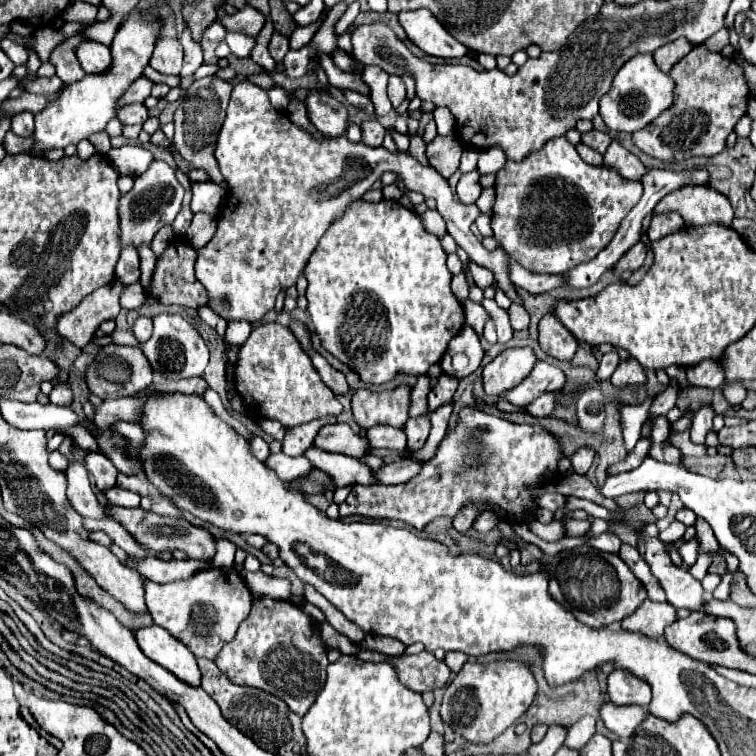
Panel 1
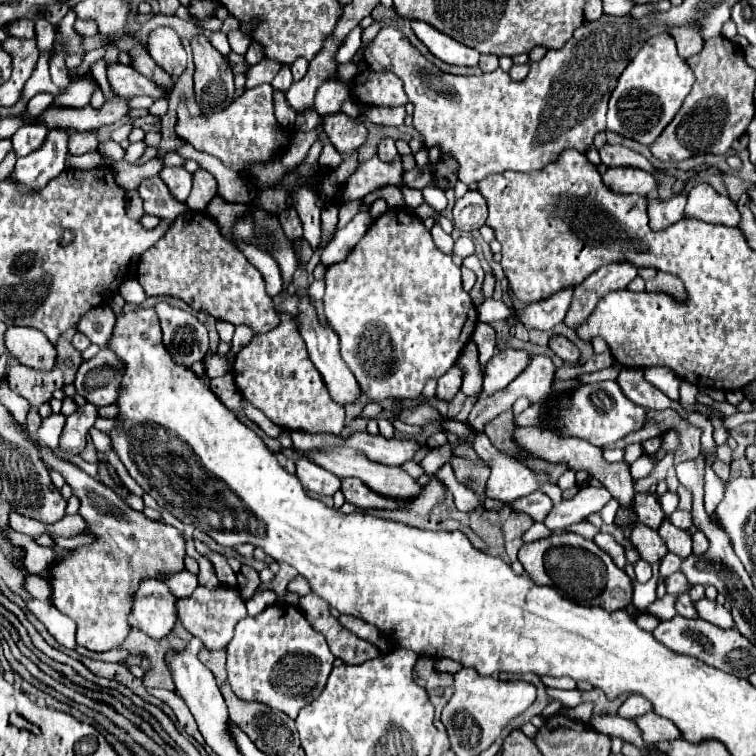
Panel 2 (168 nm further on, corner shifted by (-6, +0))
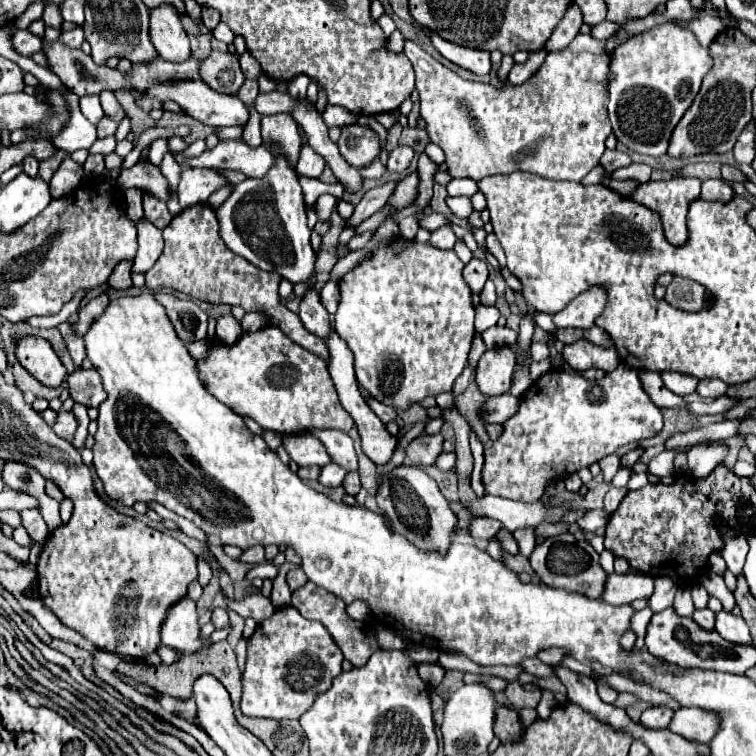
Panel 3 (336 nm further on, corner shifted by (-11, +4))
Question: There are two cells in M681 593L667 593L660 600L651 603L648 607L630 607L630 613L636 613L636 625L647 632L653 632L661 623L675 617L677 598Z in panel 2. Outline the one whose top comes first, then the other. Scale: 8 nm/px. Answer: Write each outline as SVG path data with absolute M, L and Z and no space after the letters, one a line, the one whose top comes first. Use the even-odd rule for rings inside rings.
M667 593L660 600L651 603L648 607L642 607L637 609L637 612L645 612L646 614L655 615L661 621L667 621L675 617L677 614L675 606L677 598L680 598L681 593Z
M630 607L630 613L636 613L636 625L647 632L653 632L661 623L661 620L655 617L655 615L646 614L645 612L637 612L636 607Z

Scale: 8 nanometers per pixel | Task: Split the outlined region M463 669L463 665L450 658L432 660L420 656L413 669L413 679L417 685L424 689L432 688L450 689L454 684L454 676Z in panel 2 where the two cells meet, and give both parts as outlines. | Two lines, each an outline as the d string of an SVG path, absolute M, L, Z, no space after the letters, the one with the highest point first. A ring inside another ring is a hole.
M420 656L413 669L414 681L427 690L438 687L450 689L454 684L454 676L450 673L438 673L434 669L434 662L431 658Z
M442 658L435 660L434 669L436 669L438 673L450 673L452 675L455 675L458 673L458 671L461 671L463 669L463 665L460 665L460 663L453 661L450 658Z

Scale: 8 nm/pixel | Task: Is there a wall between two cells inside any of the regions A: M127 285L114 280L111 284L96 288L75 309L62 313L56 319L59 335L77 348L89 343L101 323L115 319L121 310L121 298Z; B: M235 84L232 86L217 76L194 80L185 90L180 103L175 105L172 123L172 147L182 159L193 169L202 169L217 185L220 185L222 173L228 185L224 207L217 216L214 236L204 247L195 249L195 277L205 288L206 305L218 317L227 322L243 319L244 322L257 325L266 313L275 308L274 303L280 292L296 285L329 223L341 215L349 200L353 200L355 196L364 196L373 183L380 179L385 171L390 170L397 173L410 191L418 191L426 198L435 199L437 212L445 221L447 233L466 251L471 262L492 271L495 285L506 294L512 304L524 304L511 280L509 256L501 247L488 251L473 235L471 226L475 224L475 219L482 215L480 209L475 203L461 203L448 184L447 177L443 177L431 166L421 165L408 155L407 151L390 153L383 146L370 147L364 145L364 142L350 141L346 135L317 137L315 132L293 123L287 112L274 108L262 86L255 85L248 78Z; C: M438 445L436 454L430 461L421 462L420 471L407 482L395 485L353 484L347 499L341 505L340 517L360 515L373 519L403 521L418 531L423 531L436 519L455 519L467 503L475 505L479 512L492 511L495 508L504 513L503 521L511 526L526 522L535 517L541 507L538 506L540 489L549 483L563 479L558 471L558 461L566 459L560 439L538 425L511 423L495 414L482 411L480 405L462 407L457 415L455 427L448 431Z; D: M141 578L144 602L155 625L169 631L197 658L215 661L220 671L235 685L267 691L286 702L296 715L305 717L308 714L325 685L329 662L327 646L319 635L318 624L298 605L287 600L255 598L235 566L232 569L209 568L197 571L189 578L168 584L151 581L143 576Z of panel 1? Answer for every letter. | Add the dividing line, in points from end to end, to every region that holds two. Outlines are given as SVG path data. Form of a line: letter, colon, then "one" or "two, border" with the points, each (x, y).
A: one
B: two, border (233, 86), (226, 114), (215, 144), (214, 156), (220, 172)
C: one
D: two, border (255, 598), (249, 613), (239, 623), (234, 636), (219, 651), (215, 660)

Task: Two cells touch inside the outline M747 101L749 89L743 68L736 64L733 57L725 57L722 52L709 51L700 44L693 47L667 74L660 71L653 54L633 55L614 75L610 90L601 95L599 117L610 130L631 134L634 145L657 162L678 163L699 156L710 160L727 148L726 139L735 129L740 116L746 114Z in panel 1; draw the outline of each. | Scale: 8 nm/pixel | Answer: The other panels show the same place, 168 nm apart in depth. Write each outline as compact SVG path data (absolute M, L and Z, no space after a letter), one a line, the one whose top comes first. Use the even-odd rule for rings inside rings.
M700 44L693 47L692 51L680 59L667 74L674 83L673 102L652 123L631 134L634 145L648 157L653 157L657 162L666 164L678 163L686 161L690 157L699 156L703 156L704 160L710 160L711 157L727 148L727 137L735 129L740 116L746 114L749 89L744 79L743 68L736 64L733 57L725 57L722 52L709 51Z
M639 53L633 55L614 75L610 90L601 95L599 100L599 117L610 130L635 133L652 123L660 113L673 102L674 83L671 77L660 71L654 62L653 54Z

